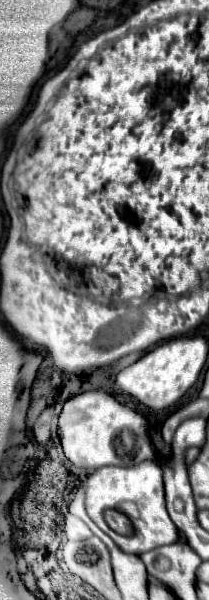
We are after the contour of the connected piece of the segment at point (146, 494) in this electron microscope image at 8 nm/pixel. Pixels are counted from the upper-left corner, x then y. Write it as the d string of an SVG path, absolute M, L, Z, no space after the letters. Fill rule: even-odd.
M144 461L136 467L102 467L94 473L90 473L86 477L86 511L88 511L90 519L108 537L112 537L112 541L126 553L142 555L142 553L152 551L156 547L174 543L178 539L178 529L172 523L172 519L168 517L166 503L164 503L162 469L154 461ZM104 509L118 509L118 511L124 511L124 513L126 513L126 509L128 511L134 509L132 515L128 513L128 517L132 519L132 525L134 525L134 535L122 537L116 531L112 531L102 517Z

